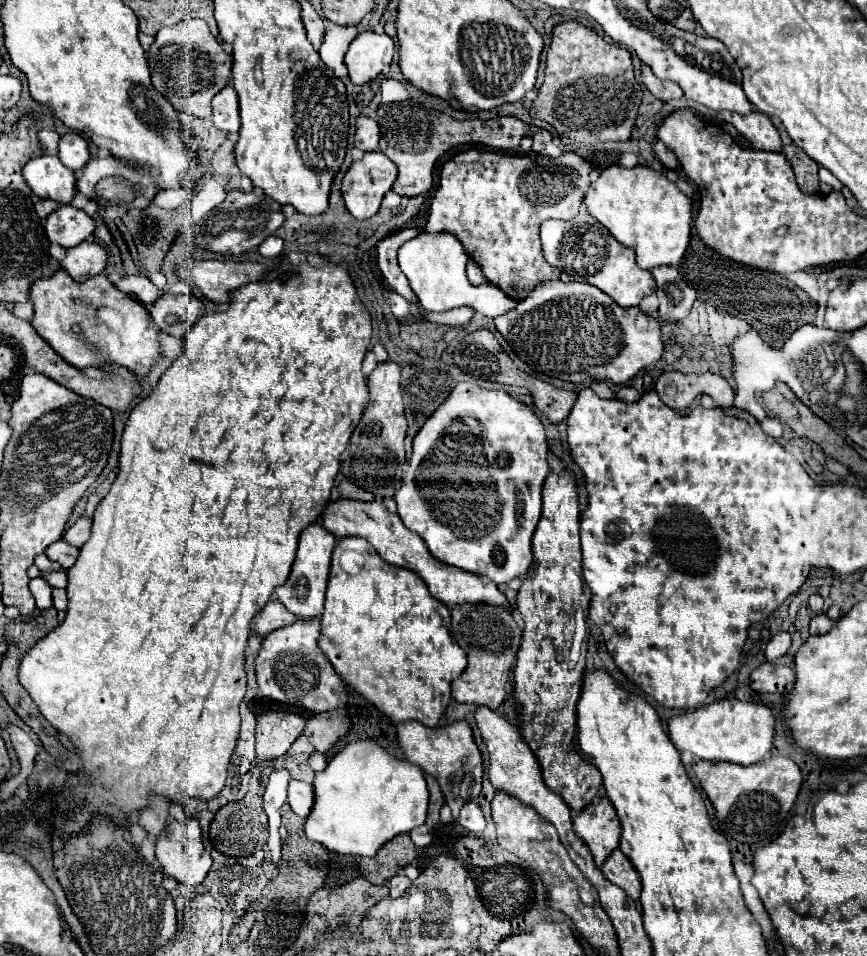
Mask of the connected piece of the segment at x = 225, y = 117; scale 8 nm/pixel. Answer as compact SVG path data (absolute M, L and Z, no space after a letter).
M227 86L213 98L213 124L223 132L239 132L237 92Z

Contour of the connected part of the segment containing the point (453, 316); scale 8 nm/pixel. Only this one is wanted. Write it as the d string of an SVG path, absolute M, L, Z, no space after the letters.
M463 306L463 308L453 308L453 310L447 310L441 314L435 314L435 312L425 312L425 314L427 314L427 320L431 320L431 322L455 328L455 326L467 326L471 322L475 310L471 306Z

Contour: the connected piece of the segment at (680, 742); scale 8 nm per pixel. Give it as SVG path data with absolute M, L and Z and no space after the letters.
M729 698L701 706L683 716L673 716L669 720L669 736L677 750L689 750L701 760L725 760L741 766L751 766L761 762L773 748L775 714L763 704Z

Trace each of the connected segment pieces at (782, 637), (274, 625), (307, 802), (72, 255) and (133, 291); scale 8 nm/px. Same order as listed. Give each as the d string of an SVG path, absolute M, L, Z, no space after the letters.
M779 632L779 634L775 634L775 636L769 640L769 644L767 644L767 648L765 648L765 658L767 658L769 662L775 662L775 660L779 660L781 656L787 654L789 646L791 646L791 636L789 636L787 632Z
M269 600L265 608L251 620L251 632L265 638L269 632L293 624L297 618L283 608L279 600Z
M291 780L289 782L289 796L287 802L291 806L291 810L301 816L307 818L311 808L313 808L313 784L307 782L299 782L299 780Z
M83 242L67 250L61 262L61 268L75 282L85 282L91 276L101 274L105 268L105 262L107 262L107 254L97 242Z
M123 276L121 280L115 282L115 286L121 292L125 292L125 294L133 296L135 300L139 300L141 304L151 304L163 294L163 290L153 286L145 276Z

